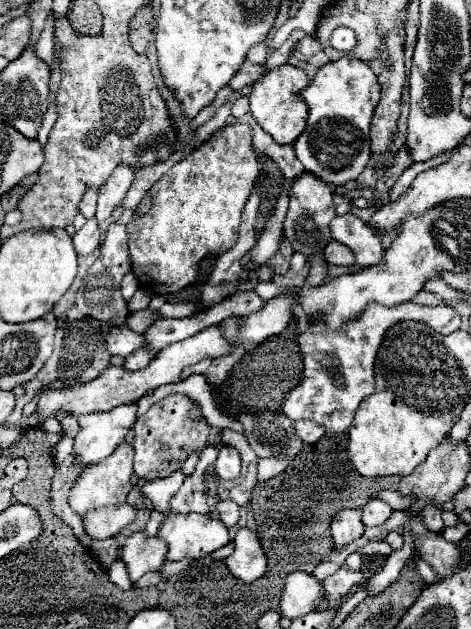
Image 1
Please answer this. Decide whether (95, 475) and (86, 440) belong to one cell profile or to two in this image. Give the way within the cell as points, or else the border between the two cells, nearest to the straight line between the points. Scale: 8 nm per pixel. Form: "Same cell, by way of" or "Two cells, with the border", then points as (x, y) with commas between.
Two cells, with the border (71, 489), (76, 478), (79, 478), (79, 475), (89, 465), (96, 465), (98, 462), (104, 461), (104, 458), (110, 456), (117, 447)

